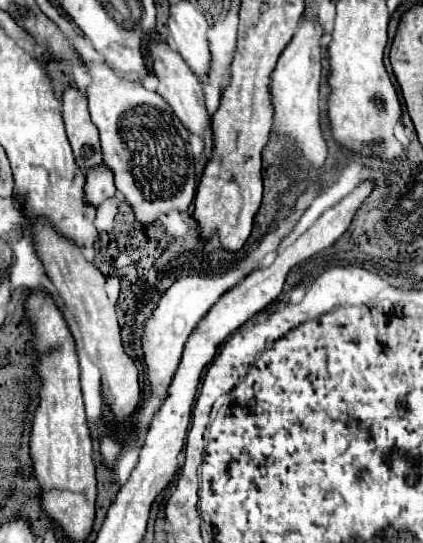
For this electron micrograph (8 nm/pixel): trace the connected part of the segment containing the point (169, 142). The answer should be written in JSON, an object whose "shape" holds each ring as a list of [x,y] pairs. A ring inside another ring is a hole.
{"shape":[[[87,60],[87,72],[93,78],[87,88],[89,112],[93,124],[99,128],[101,134],[103,162],[115,172],[115,186],[119,192],[125,194],[127,202],[133,208],[135,218],[141,224],[151,226],[161,214],[169,214],[173,210],[187,212],[189,204],[195,198],[197,180],[195,180],[195,162],[191,154],[189,132],[185,130],[185,126],[177,120],[169,104],[157,92],[149,92],[139,82],[119,76],[105,62]]]}

